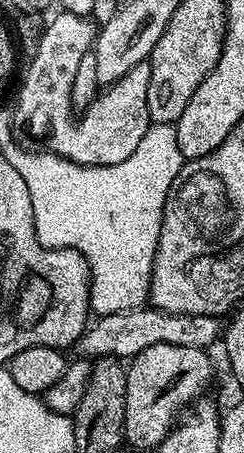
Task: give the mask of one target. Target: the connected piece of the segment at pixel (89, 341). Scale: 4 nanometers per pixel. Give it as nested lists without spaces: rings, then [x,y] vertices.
[[[140,307],[129,311],[113,311],[96,316],[87,325],[83,334],[79,337],[77,349],[83,353],[87,359],[98,359],[100,357],[118,357],[120,359],[130,359],[145,351],[145,347],[153,347],[153,343],[173,343],[177,347],[197,347],[207,349],[211,344],[216,344],[221,333],[220,322],[214,317],[194,317],[188,313],[162,313],[160,309],[154,307]]]

